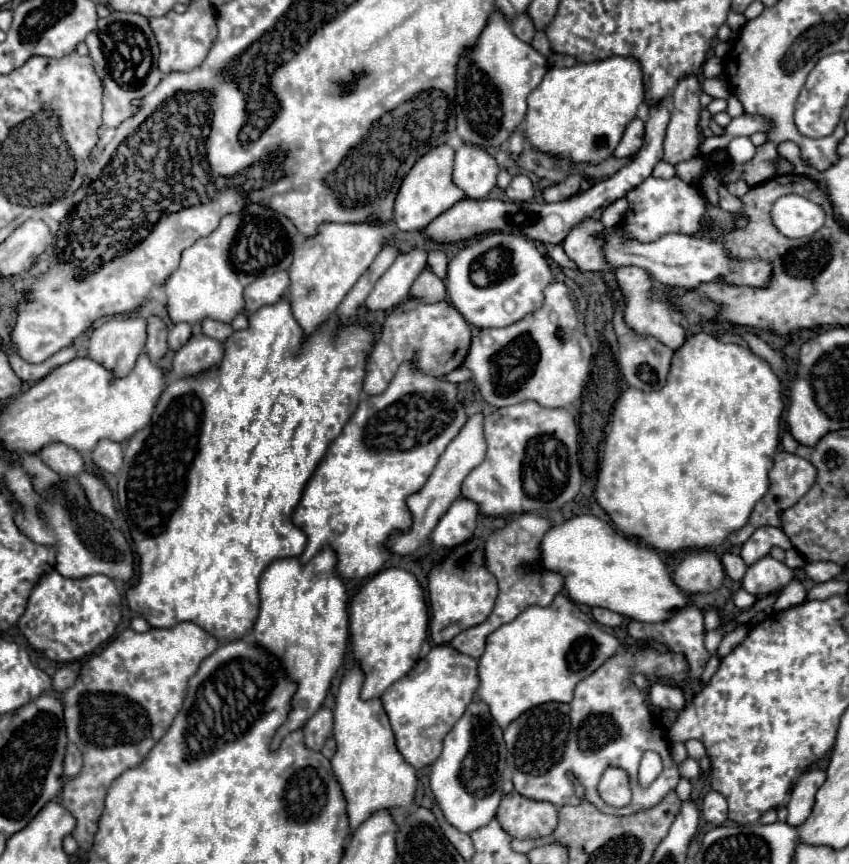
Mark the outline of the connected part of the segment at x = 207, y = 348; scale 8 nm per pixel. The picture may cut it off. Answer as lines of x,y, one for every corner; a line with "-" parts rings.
203,333
191,335
173,357
173,373
177,377
189,377
209,369
209,365
217,365
217,361
221,361
221,341

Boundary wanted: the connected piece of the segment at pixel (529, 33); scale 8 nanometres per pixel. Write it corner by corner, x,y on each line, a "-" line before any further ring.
527,13
515,15
511,19
511,27
513,27
513,33
517,33
517,37
521,37
521,41
531,43
531,39
535,35
535,27
533,27
533,21
531,21
531,17

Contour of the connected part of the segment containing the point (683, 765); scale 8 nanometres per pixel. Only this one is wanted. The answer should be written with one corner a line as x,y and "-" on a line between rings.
685,759
685,761
681,761
681,763
679,763
679,773
681,773
685,779
699,777
699,763
697,763
697,761
693,761
693,759

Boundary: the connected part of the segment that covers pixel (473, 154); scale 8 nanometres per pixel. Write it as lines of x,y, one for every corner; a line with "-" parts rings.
465,143
461,149
457,149
453,181
469,199
485,199
495,187
497,173
499,165
495,157
479,145

